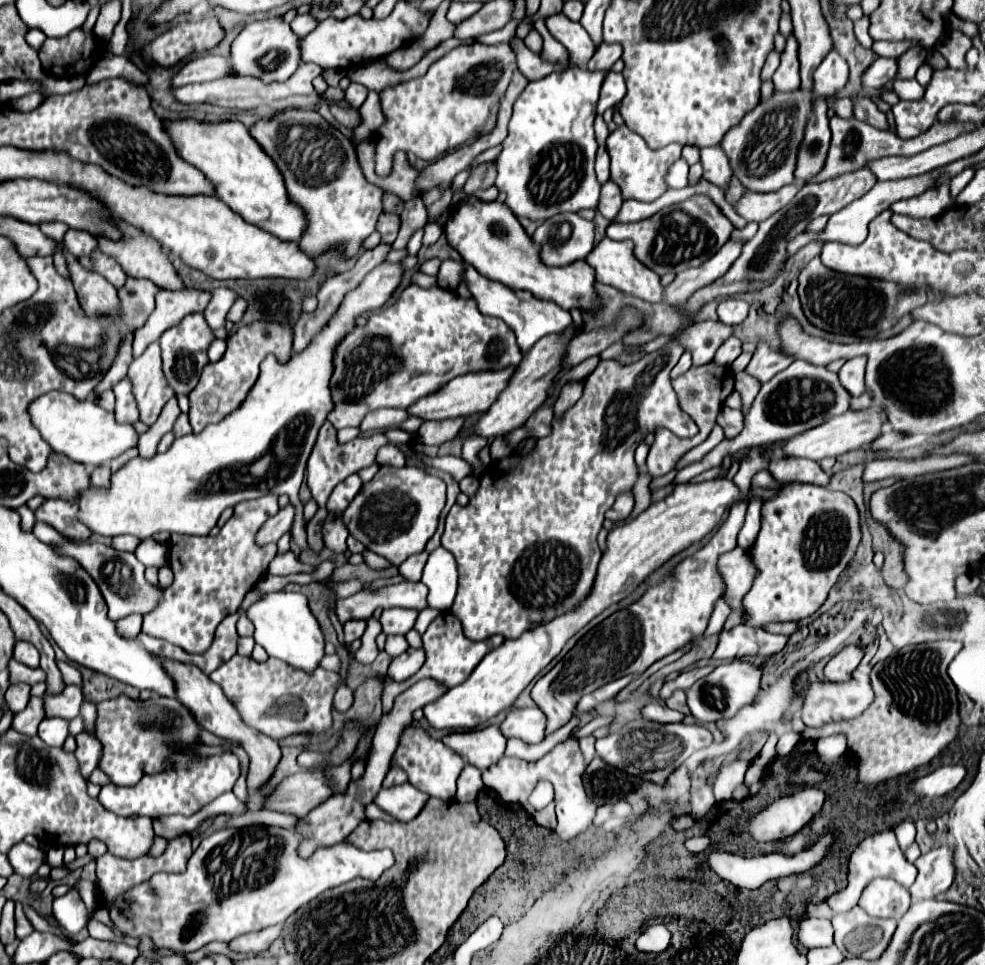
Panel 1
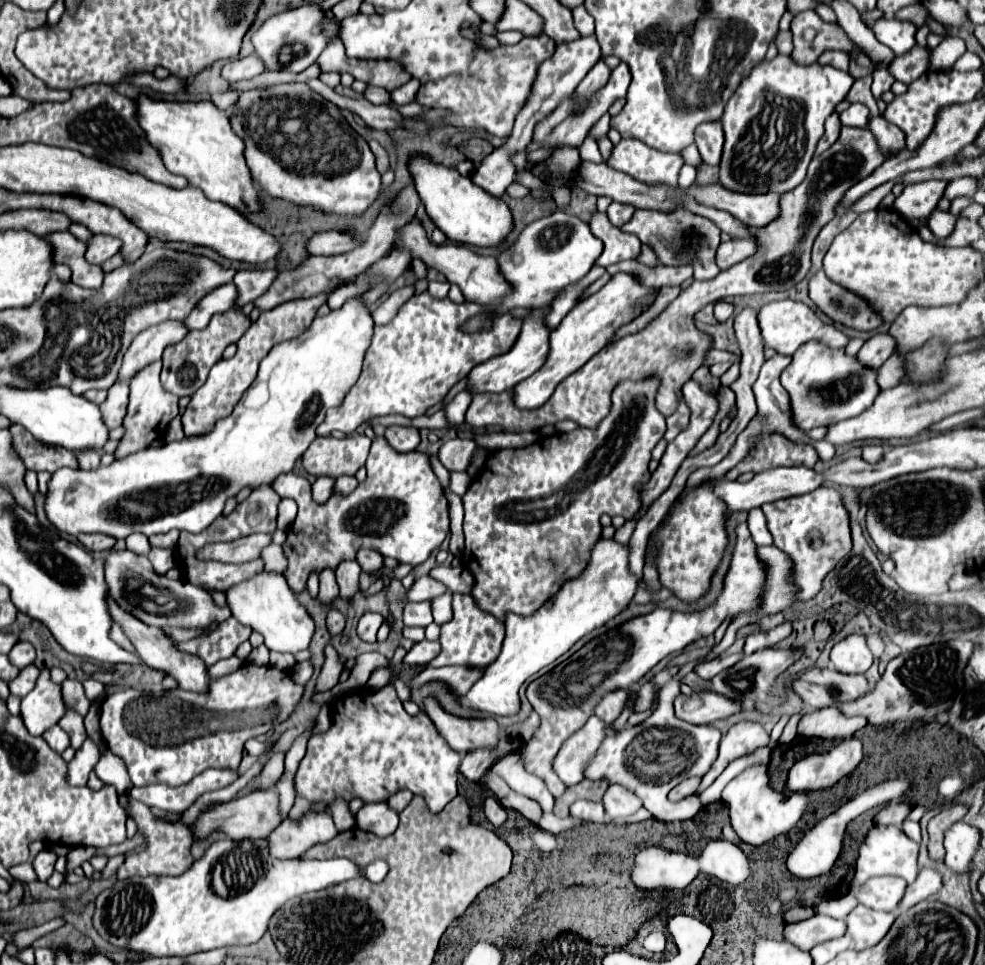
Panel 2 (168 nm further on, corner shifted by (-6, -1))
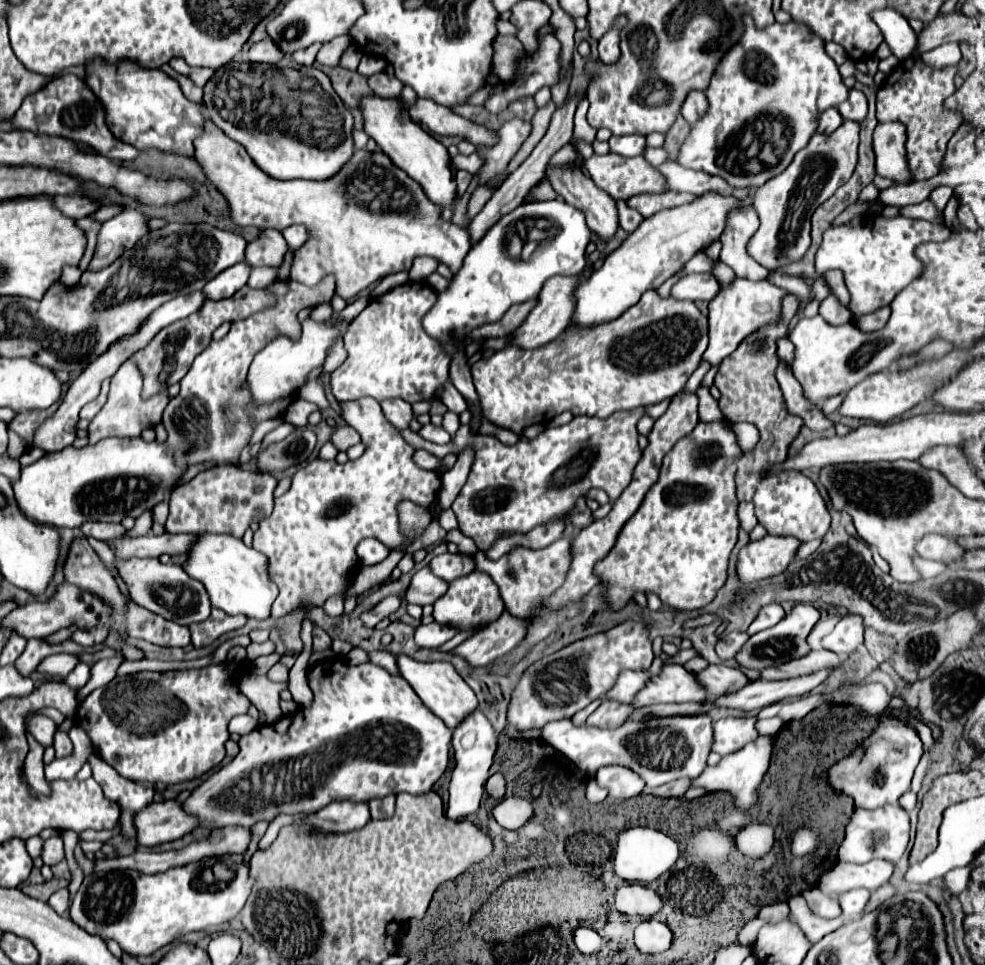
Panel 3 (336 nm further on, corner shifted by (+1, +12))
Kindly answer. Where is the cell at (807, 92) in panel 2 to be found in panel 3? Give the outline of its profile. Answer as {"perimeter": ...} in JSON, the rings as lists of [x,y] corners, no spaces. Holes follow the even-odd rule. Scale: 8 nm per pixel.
{"perimeter":[[[743,14],[743,38],[725,54],[723,62],[715,68],[711,82],[705,90],[709,108],[699,124],[691,126],[689,136],[681,144],[677,162],[681,166],[701,170],[713,176],[721,176],[729,186],[763,186],[773,176],[781,174],[793,160],[793,156],[807,146],[819,126],[819,114],[827,108],[839,106],[849,94],[837,64],[827,56],[825,42],[815,38],[807,26],[799,22],[779,24],[773,22],[763,30],[757,30],[749,14]]]}

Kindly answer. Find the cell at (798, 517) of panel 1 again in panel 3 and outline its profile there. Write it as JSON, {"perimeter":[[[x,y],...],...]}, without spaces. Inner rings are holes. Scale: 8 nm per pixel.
{"perimeter":[[[783,470],[783,474],[771,474],[771,478],[763,478],[757,486],[753,504],[759,524],[769,534],[795,536],[801,542],[809,542],[815,538],[823,538],[831,524],[831,516],[815,484],[797,470]]]}

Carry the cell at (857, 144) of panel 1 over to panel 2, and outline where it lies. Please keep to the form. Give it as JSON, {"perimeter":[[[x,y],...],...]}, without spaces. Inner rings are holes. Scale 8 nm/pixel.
{"perimeter":[[[842,127],[838,141],[830,147],[830,151],[824,151],[822,157],[814,157],[810,167],[808,167],[808,175],[806,179],[794,189],[782,195],[780,207],[782,207],[782,215],[772,221],[770,225],[766,225],[764,229],[760,229],[758,239],[760,239],[760,251],[740,263],[736,263],[734,267],[720,271],[714,279],[710,281],[692,281],[686,289],[682,289],[682,293],[652,321],[646,325],[646,329],[642,329],[636,335],[628,335],[620,341],[616,341],[614,345],[608,345],[606,349],[602,349],[600,353],[596,353],[586,365],[582,365],[576,373],[568,375],[558,389],[554,391],[552,399],[548,399],[546,405],[538,407],[538,409],[530,409],[530,411],[520,411],[514,407],[512,401],[512,393],[504,391],[498,395],[476,395],[472,399],[472,405],[468,407],[466,413],[466,423],[470,427],[492,427],[492,425],[500,425],[506,427],[506,431],[530,431],[530,429],[542,429],[544,425],[554,425],[562,419],[572,419],[582,427],[596,427],[596,423],[600,423],[600,419],[604,419],[604,415],[610,411],[610,393],[614,389],[614,385],[622,379],[632,379],[638,381],[642,377],[650,377],[656,375],[660,377],[660,389],[656,395],[656,407],[660,413],[664,413],[666,417],[672,415],[676,411],[676,391],[692,377],[692,373],[702,365],[702,357],[706,353],[706,349],[710,347],[710,339],[706,335],[702,335],[696,327],[694,327],[694,313],[698,313],[700,309],[704,309],[708,303],[726,299],[728,295],[754,295],[754,293],[768,293],[768,291],[786,291],[790,287],[794,287],[796,283],[800,283],[806,273],[810,271],[810,249],[814,239],[818,237],[820,229],[834,217],[834,207],[840,203],[842,193],[852,187],[854,183],[862,181],[866,175],[870,175],[876,167],[880,167],[886,159],[890,159],[888,153],[884,153],[874,135],[864,127]]]}

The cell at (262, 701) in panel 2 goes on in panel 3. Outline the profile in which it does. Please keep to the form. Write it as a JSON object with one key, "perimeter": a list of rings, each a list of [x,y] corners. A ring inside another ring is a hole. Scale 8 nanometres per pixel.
{"perimeter":[[[223,662],[191,670],[115,676],[77,706],[75,724],[87,732],[99,758],[127,780],[177,784],[199,778],[221,764],[229,720],[251,706],[227,682],[233,670],[229,662]]]}

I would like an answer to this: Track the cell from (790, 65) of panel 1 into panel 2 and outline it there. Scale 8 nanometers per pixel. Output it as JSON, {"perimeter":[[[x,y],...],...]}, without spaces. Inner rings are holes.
{"perimeter":[[[802,11],[792,19],[794,63],[812,65],[824,49],[852,51],[854,43],[846,37],[840,25],[824,23],[816,11]]]}

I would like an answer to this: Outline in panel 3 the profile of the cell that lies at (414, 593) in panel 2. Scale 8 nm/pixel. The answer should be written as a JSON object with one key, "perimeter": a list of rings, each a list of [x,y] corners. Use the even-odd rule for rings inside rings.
{"perimeter":[[[445,552],[441,556],[435,556],[429,566],[431,566],[431,570],[439,578],[443,578],[447,582],[453,582],[455,578],[471,574],[475,570],[475,560],[469,554],[451,554],[451,552]]]}

